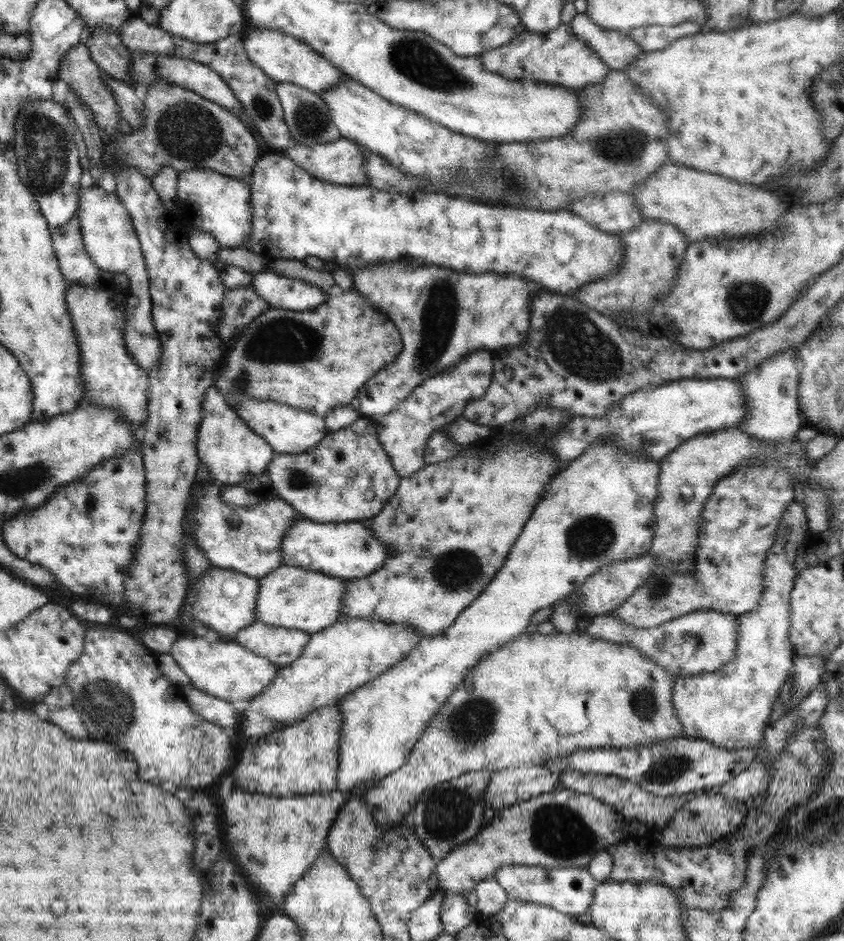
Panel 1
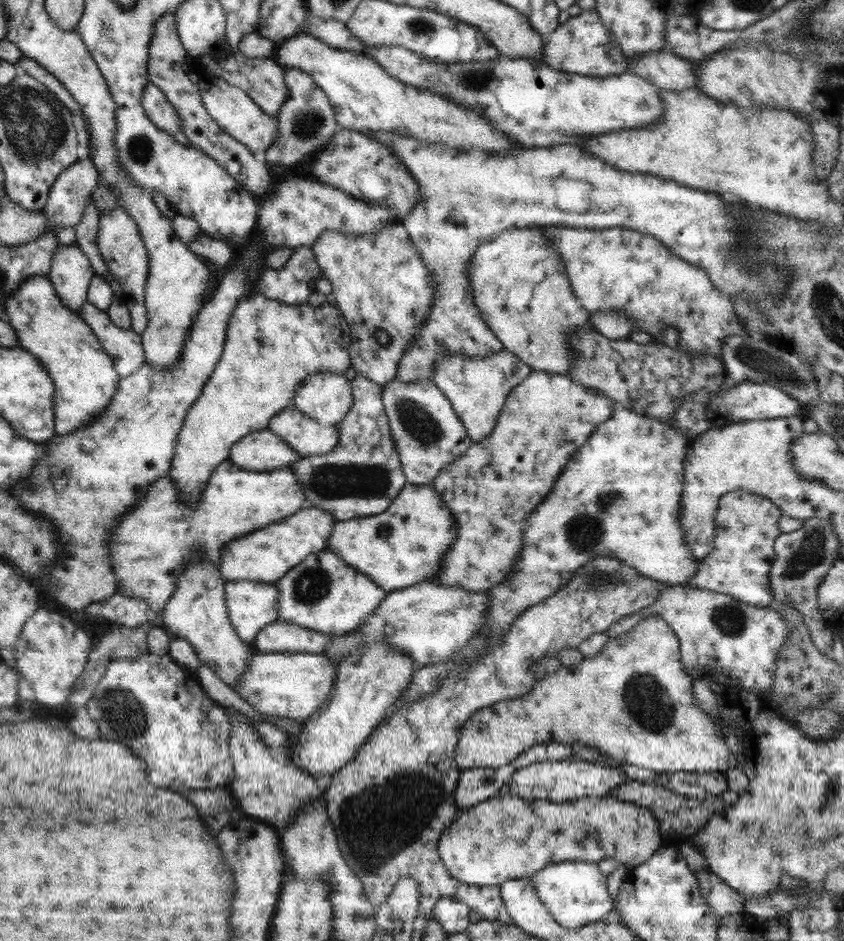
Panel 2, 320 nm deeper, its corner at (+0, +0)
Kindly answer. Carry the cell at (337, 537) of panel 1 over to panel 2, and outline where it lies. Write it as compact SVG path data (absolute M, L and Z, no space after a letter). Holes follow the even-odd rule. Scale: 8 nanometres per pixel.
M405 483L389 506L379 514L335 521L325 550L370 578L386 594L419 582L433 582L441 558L457 539L457 526L449 509L430 485Z

